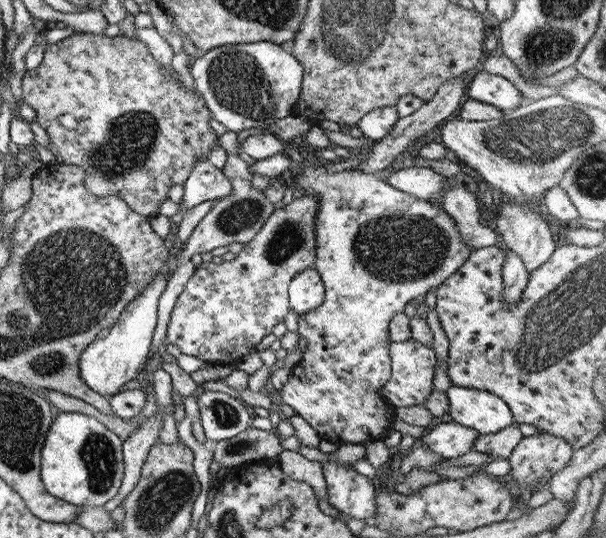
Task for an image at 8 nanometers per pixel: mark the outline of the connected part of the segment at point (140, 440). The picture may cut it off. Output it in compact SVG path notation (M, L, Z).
M156 409L145 422L142 422L130 435L121 442L123 457L123 476L118 493L107 501L102 508L108 512L118 505L121 505L122 498L125 498L134 484L138 481L141 465L147 456L147 451L157 441L161 428L161 417L156 414Z

